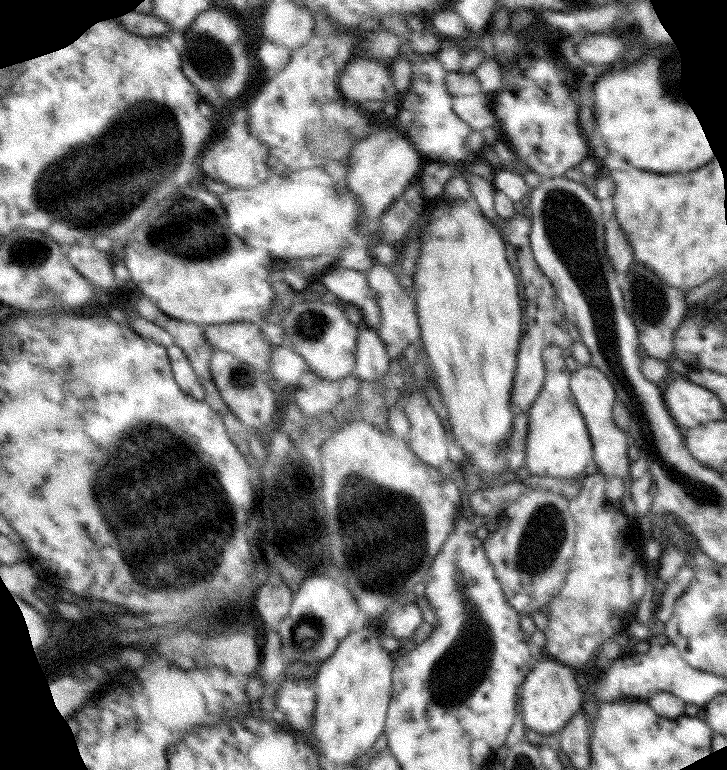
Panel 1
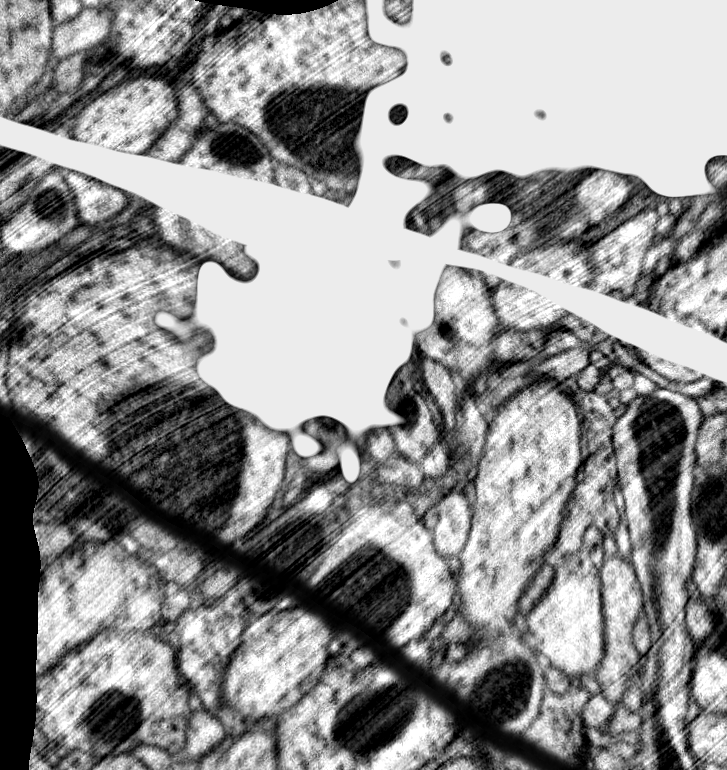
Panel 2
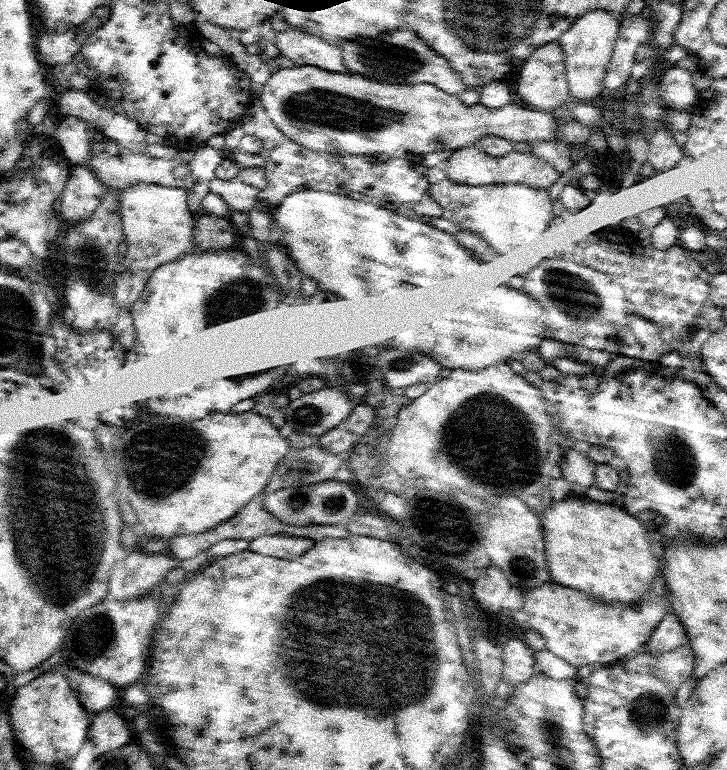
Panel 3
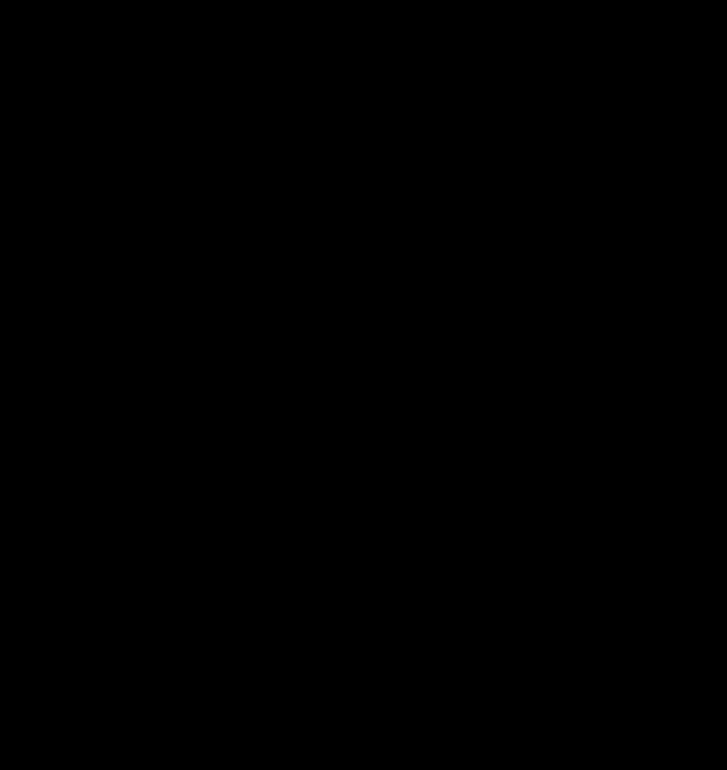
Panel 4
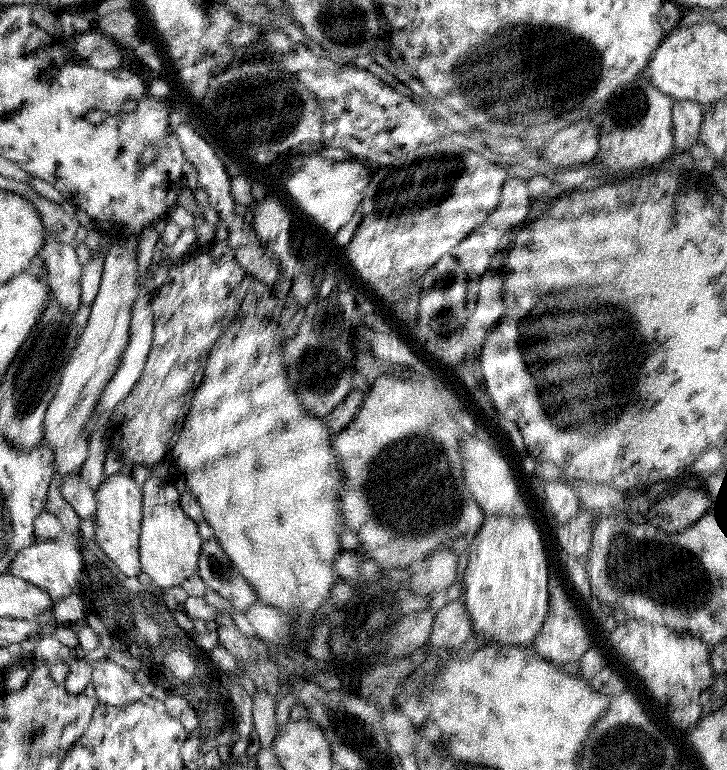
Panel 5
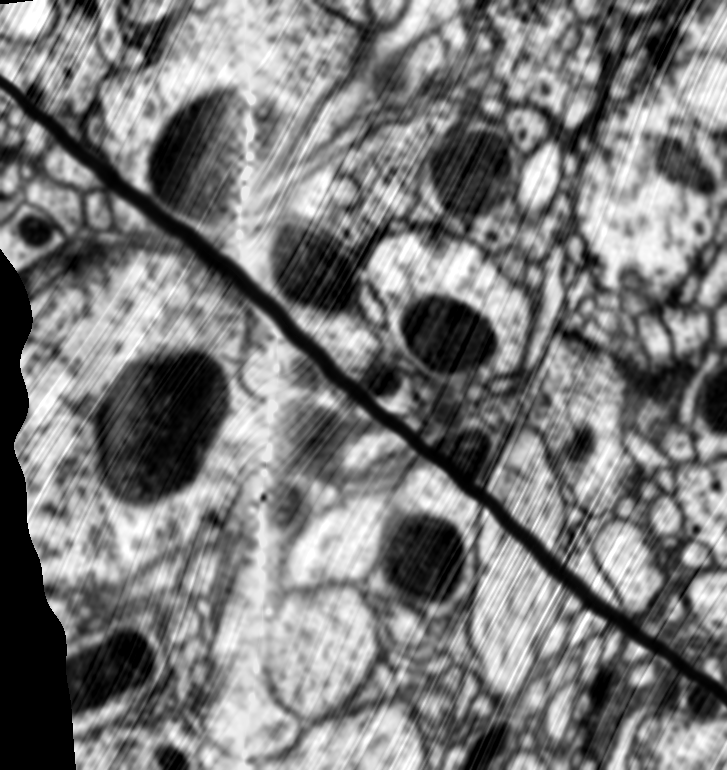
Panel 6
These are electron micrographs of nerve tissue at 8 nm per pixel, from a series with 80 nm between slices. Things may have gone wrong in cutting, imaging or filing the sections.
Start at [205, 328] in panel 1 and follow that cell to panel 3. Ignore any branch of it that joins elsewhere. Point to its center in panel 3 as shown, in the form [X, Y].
[313, 464]

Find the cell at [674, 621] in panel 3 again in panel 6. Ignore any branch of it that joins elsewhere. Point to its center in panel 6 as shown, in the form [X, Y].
[215, 761]

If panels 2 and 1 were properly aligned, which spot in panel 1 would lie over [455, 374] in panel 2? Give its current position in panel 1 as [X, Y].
[359, 260]

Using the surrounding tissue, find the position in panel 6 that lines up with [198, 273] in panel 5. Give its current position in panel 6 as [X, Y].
[577, 365]

